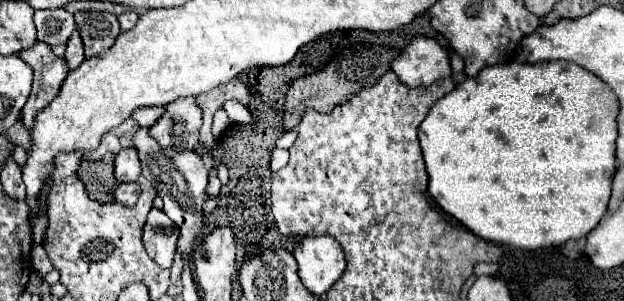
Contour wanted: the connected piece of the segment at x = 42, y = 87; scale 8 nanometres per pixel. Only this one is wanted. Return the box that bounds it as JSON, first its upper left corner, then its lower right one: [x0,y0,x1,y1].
[19,42,69,132]

